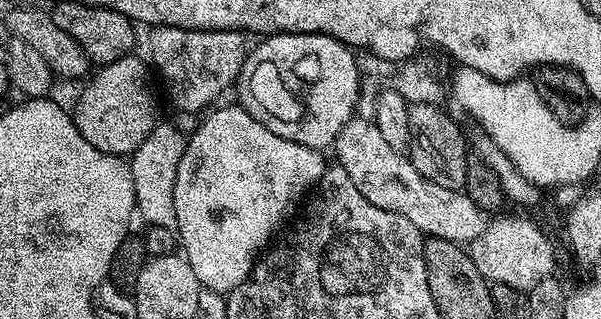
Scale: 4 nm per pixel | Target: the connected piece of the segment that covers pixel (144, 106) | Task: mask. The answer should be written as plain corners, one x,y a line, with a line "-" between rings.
131,54
101,67
72,110
78,132
100,152
131,155
160,120
158,100
150,82
152,74
149,65
145,59
143,61
137,56

